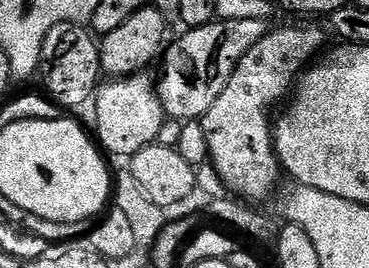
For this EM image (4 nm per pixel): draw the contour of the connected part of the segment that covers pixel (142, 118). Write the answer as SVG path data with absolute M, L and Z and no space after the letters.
M149 76L109 80L98 89L95 95L95 103L97 102L97 134L95 133L95 138L99 143L100 149L106 155L113 158L132 158L135 152L154 145L160 139L157 137L160 136L165 122L167 123L167 115L161 103L161 97L157 95L154 79L145 77Z

